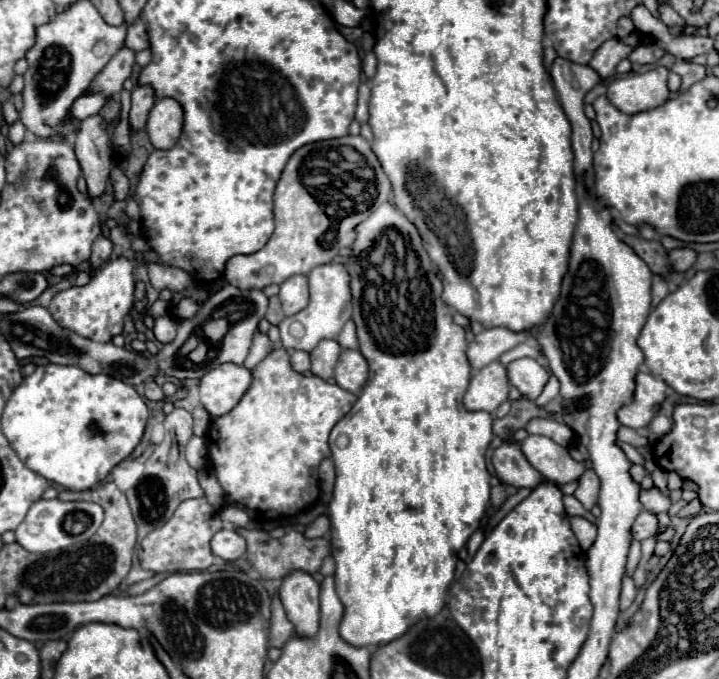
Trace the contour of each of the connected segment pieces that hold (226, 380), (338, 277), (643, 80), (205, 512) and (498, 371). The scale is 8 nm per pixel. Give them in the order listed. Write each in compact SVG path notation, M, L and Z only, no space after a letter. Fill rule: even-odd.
M223 363L209 371L199 385L203 407L211 417L221 417L231 411L251 385L251 371L243 365Z
M325 263L325 265L315 267L309 273L309 291L311 291L309 305L303 311L299 311L297 315L287 317L279 325L283 345L287 349L313 351L321 339L335 339L339 335L339 331L343 329L343 325L351 319L351 287L349 287L349 283L351 283L351 277L349 277L349 271L343 263ZM295 321L299 321L305 327L305 335L301 339L295 339L289 333L289 325Z
M655 67L647 73L629 72L619 76L607 85L607 99L627 115L655 109L669 97L667 73L667 67Z
M189 499L183 501L175 515L159 529L151 531L137 549L139 565L143 569L155 573L177 573L177 571L205 571L213 565L215 555L211 553L209 541L211 537L223 529L225 523L221 521L219 509L209 505L205 499Z
M495 361L479 369L471 377L467 393L463 397L463 405L467 411L495 413L495 409L507 399L507 395L509 395L507 371L499 361Z

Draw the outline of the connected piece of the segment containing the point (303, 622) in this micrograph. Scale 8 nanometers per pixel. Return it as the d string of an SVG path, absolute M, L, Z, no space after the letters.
M295 569L281 579L281 601L297 635L313 637L319 627L319 583L307 571Z

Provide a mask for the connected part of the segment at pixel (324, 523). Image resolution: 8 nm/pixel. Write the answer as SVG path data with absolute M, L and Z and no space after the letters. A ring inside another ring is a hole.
M319 515L311 525L305 527L305 535L307 535L309 539L323 537L327 531L329 531L329 519L327 519L325 515Z

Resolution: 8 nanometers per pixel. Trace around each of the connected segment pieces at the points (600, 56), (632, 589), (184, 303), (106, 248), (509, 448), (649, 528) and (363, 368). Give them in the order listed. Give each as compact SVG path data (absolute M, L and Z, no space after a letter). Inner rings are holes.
M607 39L601 43L601 47L595 51L593 59L589 61L589 67L597 71L597 75L605 81L607 77L615 75L615 67L621 59L629 57L635 51L635 47L625 45L621 39Z
M625 575L623 577L623 589L621 589L621 611L625 611L633 603L635 595L637 595L635 583L633 583L633 579L629 575Z
M181 299L181 303L173 309L173 315L175 315L177 319L189 319L191 315L197 313L197 309L199 309L199 305L197 305L195 301L191 301L191 299Z
M99 235L99 237L95 239L95 243L93 243L91 265L93 265L95 269L99 269L103 263L107 263L107 261L109 261L111 251L113 251L113 243L111 243L111 239L109 239L109 237L105 237L105 235Z
M505 439L503 445L499 449L493 451L491 463L495 467L497 477L505 483L505 485L513 485L513 487L537 487L541 481L541 473L535 471L529 461L525 459L525 455L519 449L519 443Z
M641 511L639 517L637 517L635 523L633 523L633 537L635 537L637 541L643 541L643 539L655 535L657 527L659 527L657 517L655 517L651 511Z
M345 349L335 367L337 385L357 395L363 389L367 375L369 375L369 367L367 367L365 357L359 351Z

